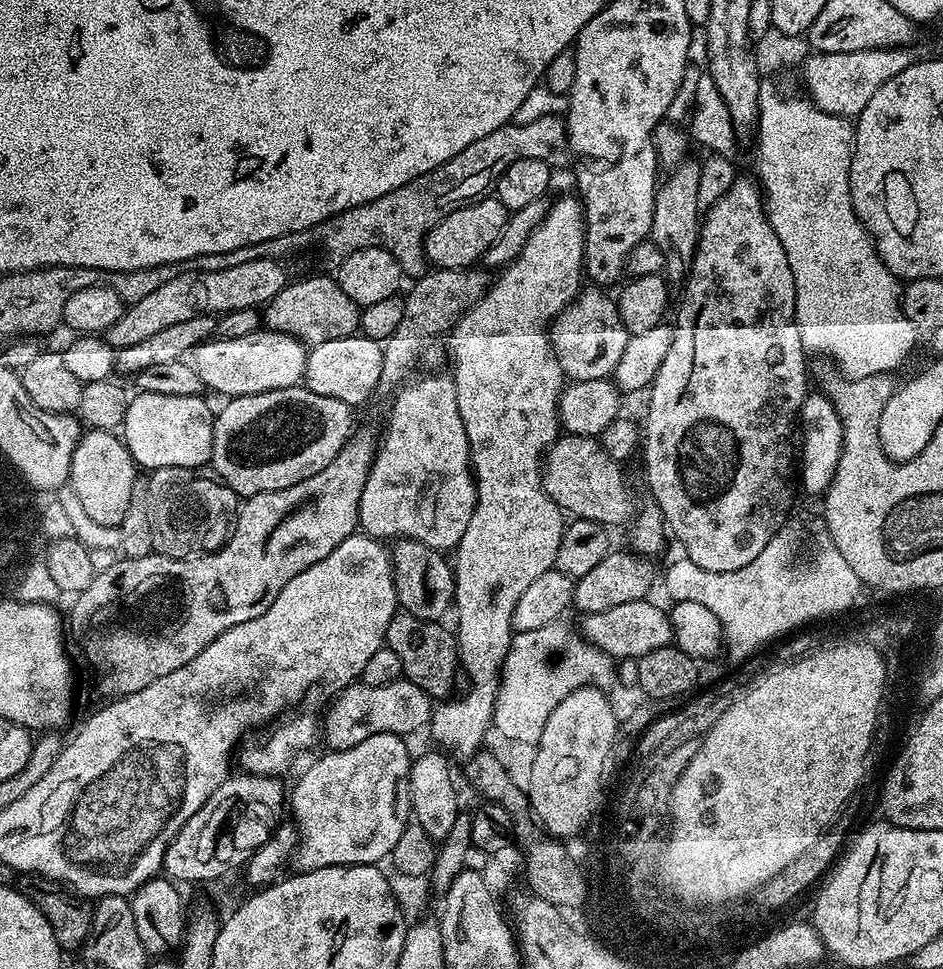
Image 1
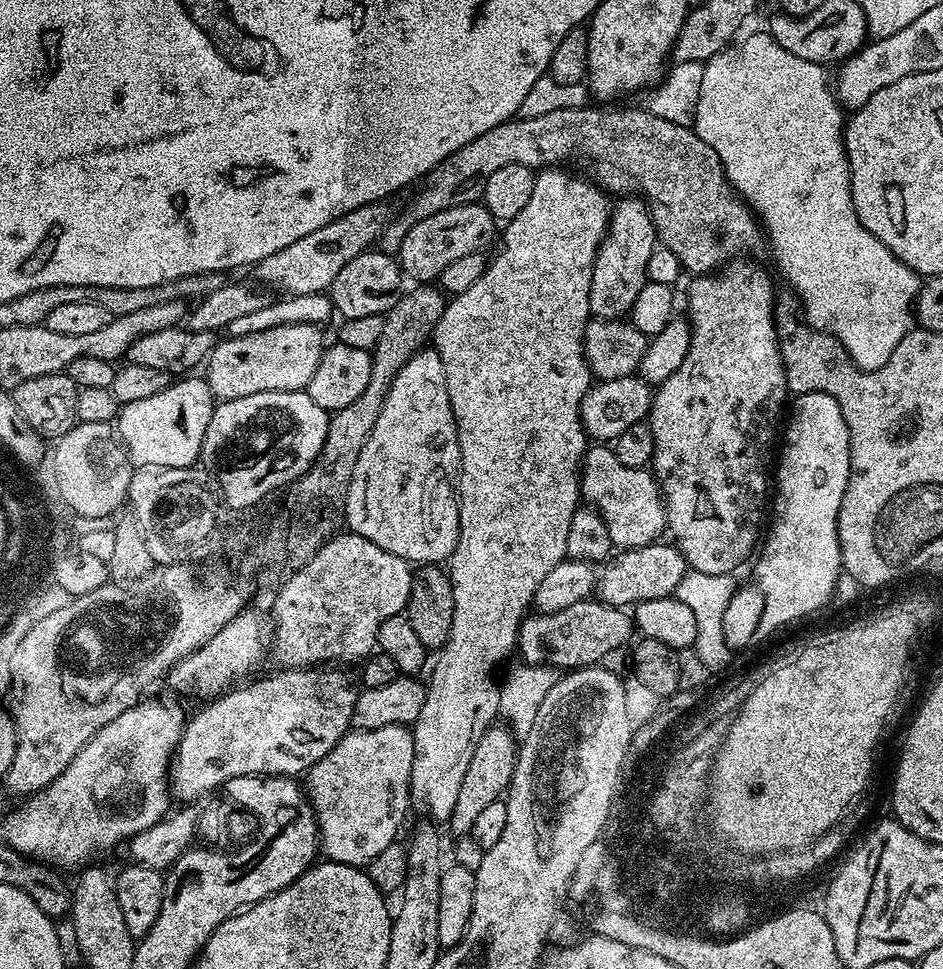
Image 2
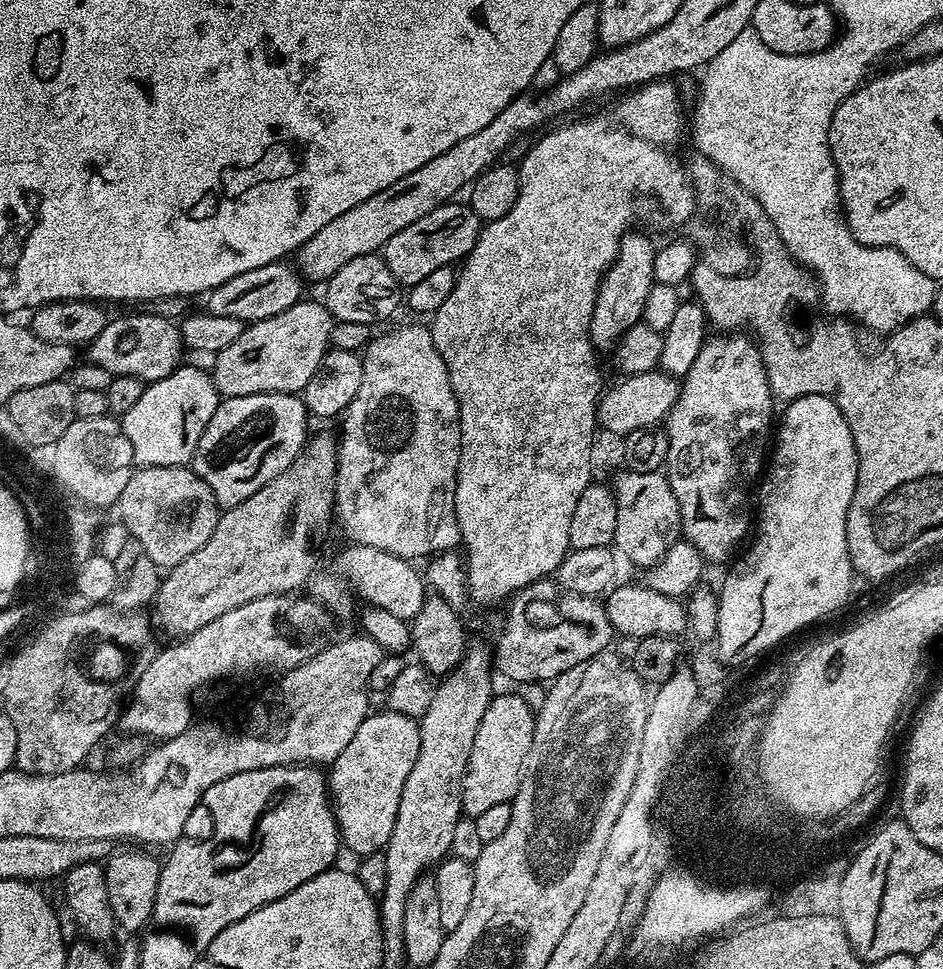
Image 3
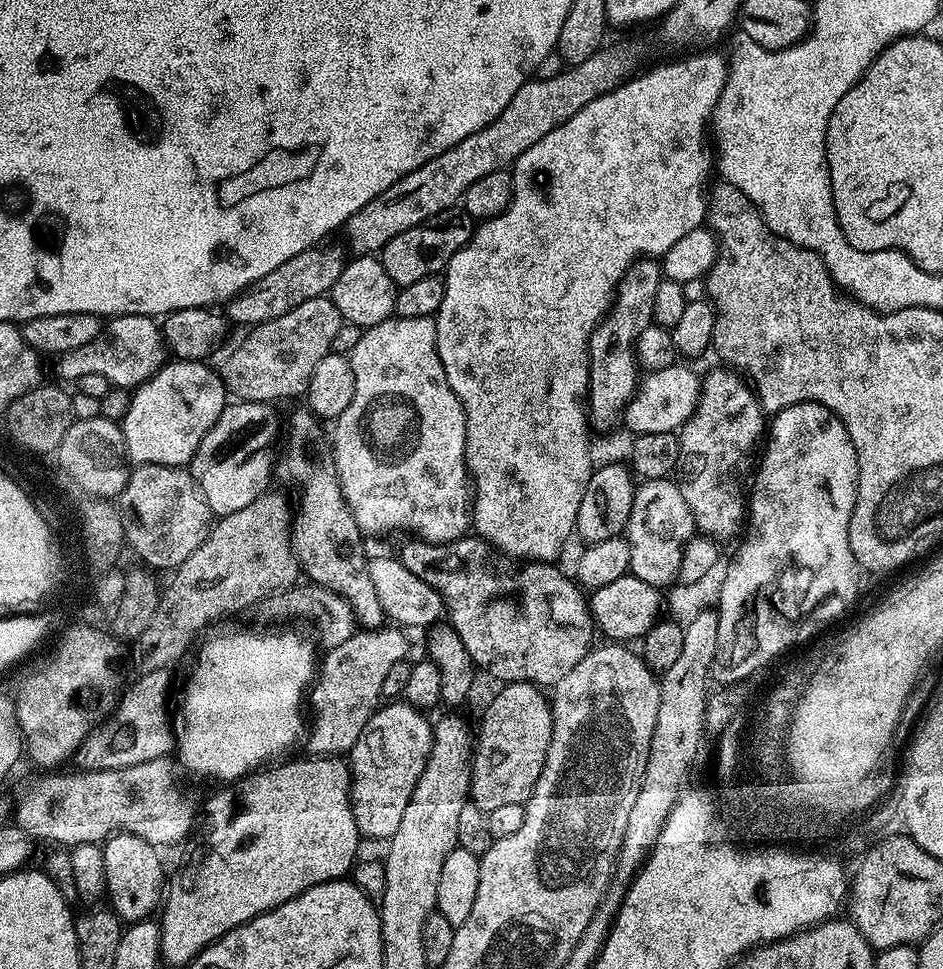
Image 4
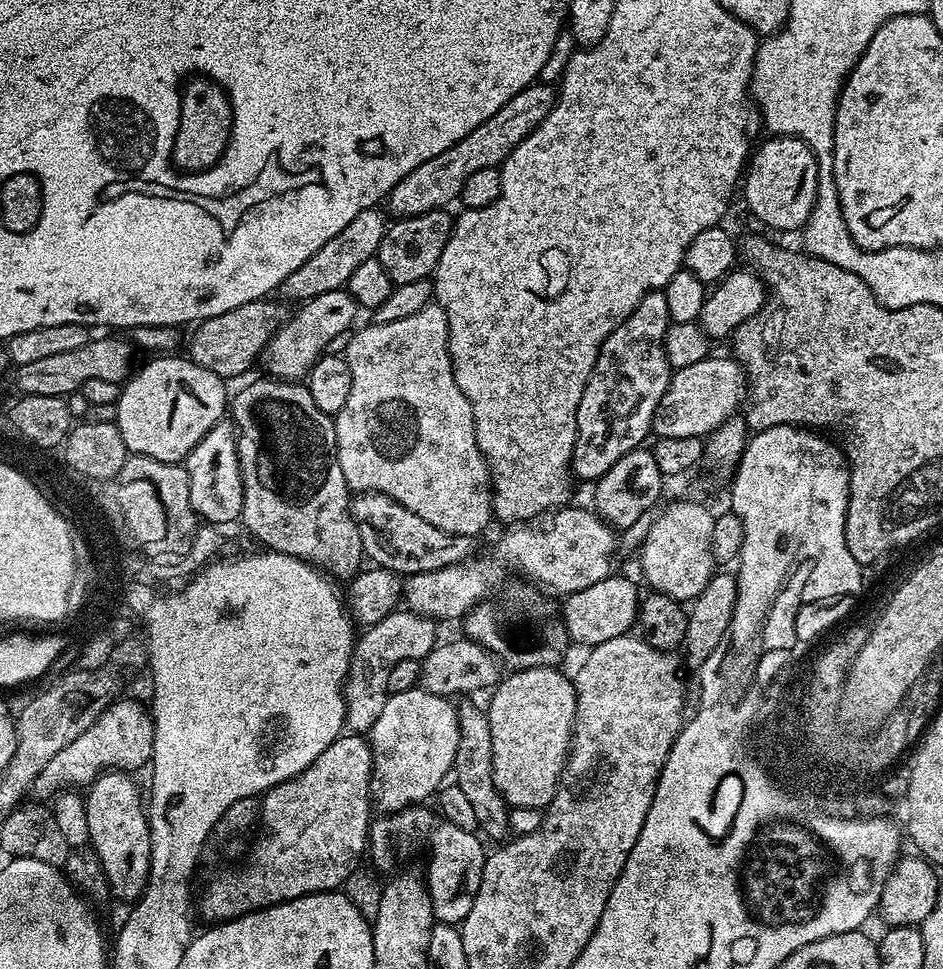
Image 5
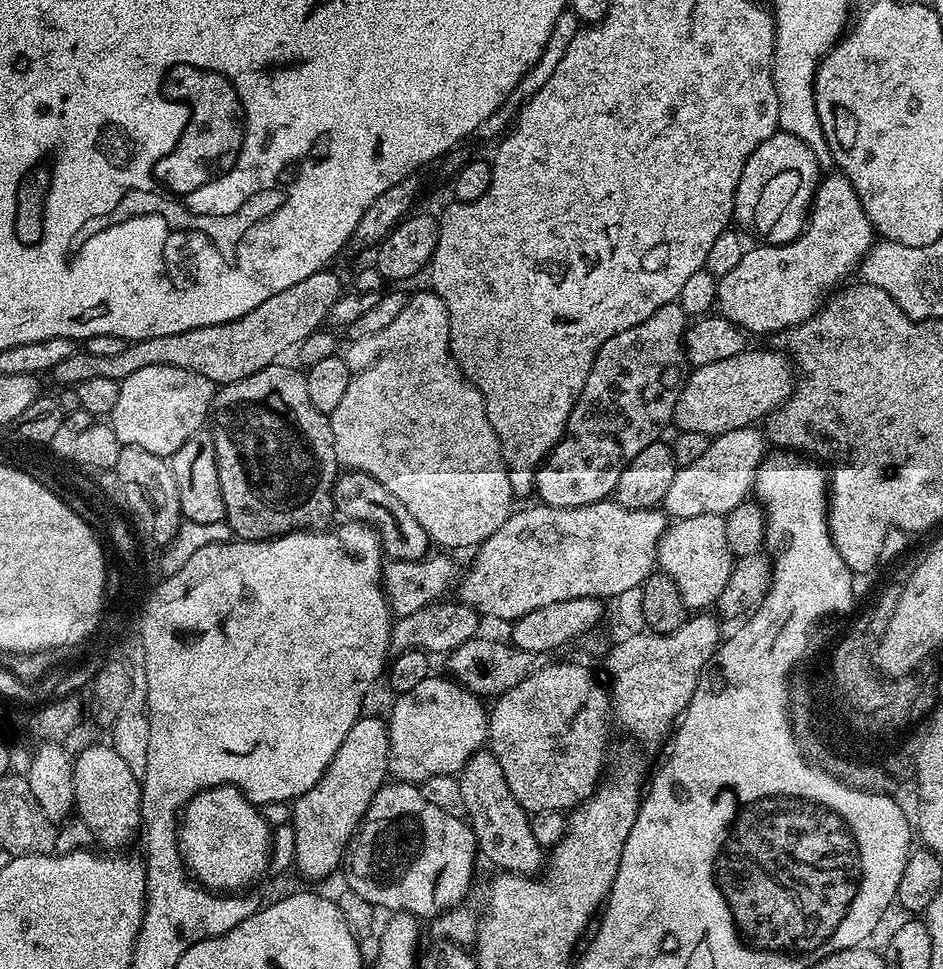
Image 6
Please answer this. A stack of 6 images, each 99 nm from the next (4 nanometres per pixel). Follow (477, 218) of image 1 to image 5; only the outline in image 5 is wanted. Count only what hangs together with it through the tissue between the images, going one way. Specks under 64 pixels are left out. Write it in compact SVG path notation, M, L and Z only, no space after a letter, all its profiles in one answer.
M448 210L427 212L389 223L388 232L382 238L375 258L380 260L393 285L426 280L435 273L438 258L442 258L442 250L446 250L446 242L450 242L454 227L454 216L450 213Z

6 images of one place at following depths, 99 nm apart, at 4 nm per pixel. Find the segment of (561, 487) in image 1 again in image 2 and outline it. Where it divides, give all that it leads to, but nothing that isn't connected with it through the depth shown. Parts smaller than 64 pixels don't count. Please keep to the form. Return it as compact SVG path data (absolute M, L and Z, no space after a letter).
M592 447L587 449L580 473L579 495L583 503L600 513L617 549L641 548L653 543L659 537L656 535L666 528L664 498L655 475L647 467L622 466L611 447Z

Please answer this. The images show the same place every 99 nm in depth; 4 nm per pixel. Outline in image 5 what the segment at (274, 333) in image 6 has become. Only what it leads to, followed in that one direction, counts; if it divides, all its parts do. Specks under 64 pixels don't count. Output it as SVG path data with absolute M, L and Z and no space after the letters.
M272 298L263 300L255 300L245 305L236 306L233 310L226 311L225 314L215 315L214 318L201 321L192 331L190 342L188 344L188 358L195 362L196 365L202 366L204 369L210 370L212 373L218 374L225 380L231 380L234 376L242 375L246 370L250 369L254 362L259 361L263 355L264 348L269 341L272 340L281 326L288 320L290 310L283 301L272 301Z

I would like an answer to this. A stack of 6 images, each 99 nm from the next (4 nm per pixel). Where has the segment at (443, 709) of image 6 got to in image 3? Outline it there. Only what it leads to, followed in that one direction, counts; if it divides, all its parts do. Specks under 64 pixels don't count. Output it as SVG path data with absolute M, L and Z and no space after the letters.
M381 710L377 716L375 713L366 717L342 754L330 764L326 772L328 790L336 813L336 825L340 827L340 839L347 851L349 848L350 851L357 852L357 857L363 858L388 847L388 840L398 818L402 790L406 786L406 778L410 778L410 770L414 770L414 762L418 762L419 749L419 723L413 717Z

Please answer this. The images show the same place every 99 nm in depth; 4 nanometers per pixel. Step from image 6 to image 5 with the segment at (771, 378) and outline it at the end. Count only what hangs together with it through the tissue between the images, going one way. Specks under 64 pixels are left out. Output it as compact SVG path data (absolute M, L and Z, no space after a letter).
M712 354L707 360L694 362L694 366L673 371L670 386L652 419L652 432L657 437L707 438L714 429L741 411L746 400L748 378L740 361L728 356Z

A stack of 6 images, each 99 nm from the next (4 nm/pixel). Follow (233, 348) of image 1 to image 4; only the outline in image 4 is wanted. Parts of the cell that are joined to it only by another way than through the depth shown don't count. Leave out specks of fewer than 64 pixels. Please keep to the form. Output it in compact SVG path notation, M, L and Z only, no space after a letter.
M328 296L310 298L302 306L294 306L282 318L262 322L232 353L222 367L222 379L227 391L244 402L273 402L288 400L291 396L303 397L308 390L310 374L318 362L332 351L342 319L338 308Z

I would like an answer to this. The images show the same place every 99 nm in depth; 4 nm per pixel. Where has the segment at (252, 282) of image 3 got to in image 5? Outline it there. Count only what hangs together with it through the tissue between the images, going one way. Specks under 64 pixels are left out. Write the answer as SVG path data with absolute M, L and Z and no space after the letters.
M379 207L362 210L362 214L353 218L350 226L342 230L342 234L334 234L334 238L330 238L330 242L326 242L322 250L318 250L318 254L308 258L302 266L298 266L298 270L294 270L294 274L290 274L290 278L284 280L278 289L279 295L288 302L303 302L313 300L318 294L330 294L330 290L343 289L354 270L357 270L362 262L375 257L382 238L388 232L389 217L380 211Z

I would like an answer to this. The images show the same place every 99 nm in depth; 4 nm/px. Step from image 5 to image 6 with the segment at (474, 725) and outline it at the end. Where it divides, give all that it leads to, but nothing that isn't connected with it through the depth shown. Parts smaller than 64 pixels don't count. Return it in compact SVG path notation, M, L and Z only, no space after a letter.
M490 750L475 752L458 774L458 779L462 786L462 802L466 802L464 816L476 835L479 855L488 856L490 863L497 864L497 869L535 877L539 873L536 871L545 867L546 852L534 839L534 830L530 830L529 813L512 797L498 758Z

